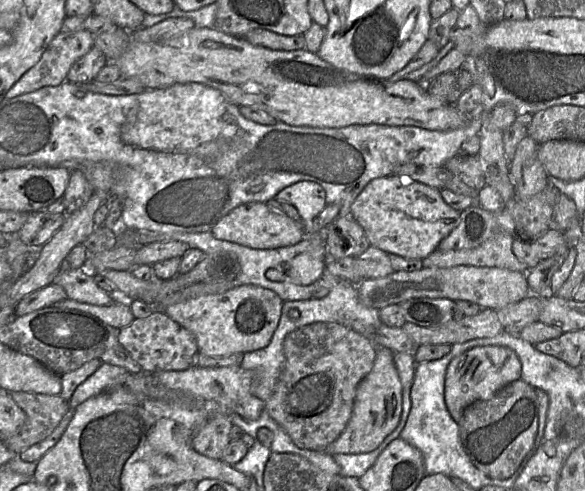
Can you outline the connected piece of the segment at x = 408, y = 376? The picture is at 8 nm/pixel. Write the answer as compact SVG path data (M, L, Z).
M413 352L394 353L394 361L402 384L402 414L397 428L389 434L378 446L384 449L395 439L399 438L411 411L411 387L415 376L416 361Z

